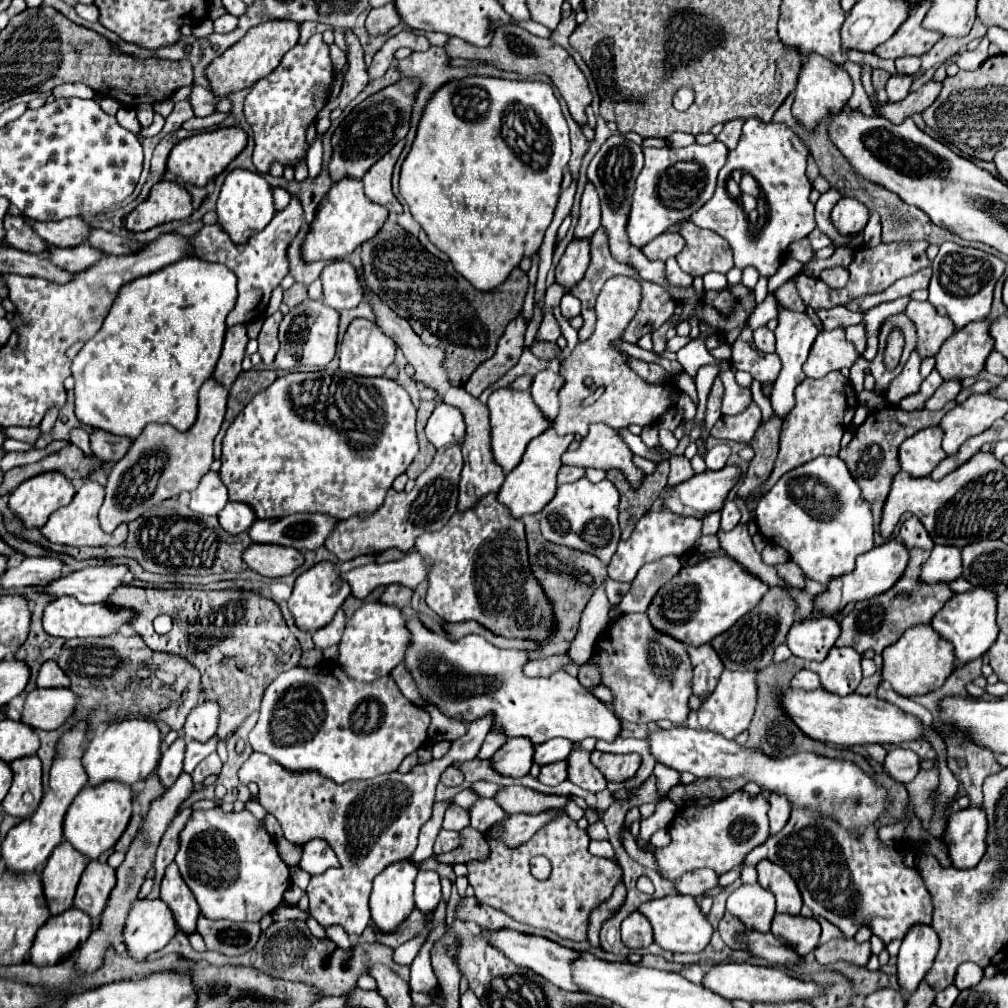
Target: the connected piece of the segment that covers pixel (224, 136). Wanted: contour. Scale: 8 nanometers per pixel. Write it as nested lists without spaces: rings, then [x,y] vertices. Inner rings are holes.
[[[226,127],[226,129],[216,129],[216,131],[204,131],[198,135],[192,135],[188,139],[182,139],[180,143],[174,145],[170,151],[166,171],[172,173],[174,177],[182,179],[184,183],[196,185],[196,187],[206,187],[208,181],[218,177],[226,165],[246,147],[246,133],[240,127]]]

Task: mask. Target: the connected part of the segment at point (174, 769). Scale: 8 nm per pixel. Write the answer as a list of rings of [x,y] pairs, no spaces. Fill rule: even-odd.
[[[180,735],[162,755],[160,759],[160,767],[158,767],[158,777],[162,781],[164,787],[172,785],[176,781],[176,777],[182,773],[182,759],[184,759],[184,751],[186,751],[186,741]]]

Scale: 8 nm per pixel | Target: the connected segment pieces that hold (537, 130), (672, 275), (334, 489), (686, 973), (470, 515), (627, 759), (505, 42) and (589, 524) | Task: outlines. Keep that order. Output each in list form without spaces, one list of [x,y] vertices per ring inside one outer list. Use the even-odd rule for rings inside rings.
[[[468,75],[442,85],[426,103],[416,139],[400,169],[400,195],[428,239],[450,257],[454,269],[476,289],[492,291],[510,275],[524,255],[530,257],[540,249],[544,231],[552,223],[568,159],[568,125],[554,89],[548,83]],[[518,119],[522,121],[520,127],[516,125]],[[508,129],[516,133],[516,139],[508,137]]]
[[[670,257],[670,259],[666,261],[666,277],[668,277],[674,285],[682,285],[682,287],[692,285],[692,275],[690,275],[690,273],[684,273],[684,271],[678,267],[676,257]]]
[[[320,369],[320,371],[294,371],[288,373],[284,377],[278,377],[268,389],[264,389],[262,393],[258,393],[242,411],[242,415],[238,415],[234,419],[234,423],[228,427],[224,439],[222,439],[222,467],[220,467],[220,475],[222,481],[228,487],[228,497],[230,501],[244,501],[248,505],[252,505],[252,509],[256,511],[258,519],[272,519],[272,517],[286,517],[292,513],[302,513],[302,511],[320,511],[320,513],[328,513],[340,521],[348,519],[354,513],[370,513],[376,511],[382,501],[386,491],[392,487],[392,481],[402,475],[408,465],[412,463],[412,459],[418,453],[418,439],[416,439],[416,429],[414,429],[414,421],[416,421],[416,409],[410,401],[410,395],[392,379],[386,377],[358,377],[352,373],[344,373],[340,369],[332,371],[332,369]]]
[[[693,965],[689,968],[682,969],[679,973],[683,977],[685,977],[686,979],[688,979],[689,981],[691,981],[695,984],[699,984],[699,985],[702,984],[702,980],[703,980],[703,977],[704,977],[704,972],[697,965]]]
[[[496,493],[482,497],[474,509],[454,513],[440,531],[420,535],[416,539],[416,549],[426,563],[430,563],[426,603],[444,621],[460,623],[472,619],[496,635],[516,639],[542,639],[552,633],[552,611],[548,599],[528,567],[524,525],[520,519],[510,517],[510,511],[496,501]]]
[[[594,749],[590,759],[602,771],[602,775],[612,783],[624,783],[624,781],[632,779],[640,767],[638,753],[614,755],[614,753],[602,753],[602,751]]]
[[[508,23],[508,25],[500,25],[496,27],[494,31],[494,39],[488,47],[476,47],[476,45],[470,45],[458,37],[450,37],[444,45],[444,51],[450,55],[450,57],[462,57],[462,59],[482,59],[482,61],[488,61],[488,63],[494,63],[498,69],[504,69],[504,71],[516,71],[520,73],[522,77],[530,77],[530,75],[536,75],[536,73],[544,73],[552,79],[552,83],[560,89],[564,101],[568,103],[568,109],[570,109],[570,115],[572,119],[582,125],[586,123],[586,115],[584,115],[584,107],[592,101],[592,95],[590,95],[590,89],[588,89],[588,83],[586,83],[586,77],[582,75],[582,71],[576,67],[574,59],[570,57],[570,53],[566,49],[562,49],[560,45],[554,45],[550,39],[540,39],[532,33],[528,33],[526,29],[514,25],[514,23]]]
[[[582,477],[574,483],[558,485],[554,499],[538,513],[542,537],[556,545],[592,553],[608,565],[620,541],[618,499],[618,489],[608,479],[600,483],[590,483],[586,477]]]

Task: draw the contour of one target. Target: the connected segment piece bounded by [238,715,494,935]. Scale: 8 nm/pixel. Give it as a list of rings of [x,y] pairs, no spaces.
[[[484,715],[468,725],[468,733],[454,741],[450,751],[436,761],[416,765],[410,773],[386,773],[366,781],[334,783],[322,779],[318,771],[286,771],[280,763],[274,763],[268,755],[252,753],[238,771],[242,783],[254,781],[260,789],[260,805],[272,813],[284,831],[284,837],[296,845],[320,837],[334,849],[340,867],[326,869],[322,875],[314,875],[308,885],[310,915],[320,925],[338,923],[348,935],[360,935],[370,925],[370,889],[372,879],[390,863],[408,859],[418,843],[420,827],[432,817],[434,789],[440,781],[442,771],[454,761],[470,761],[478,755],[486,733],[494,719]]]

